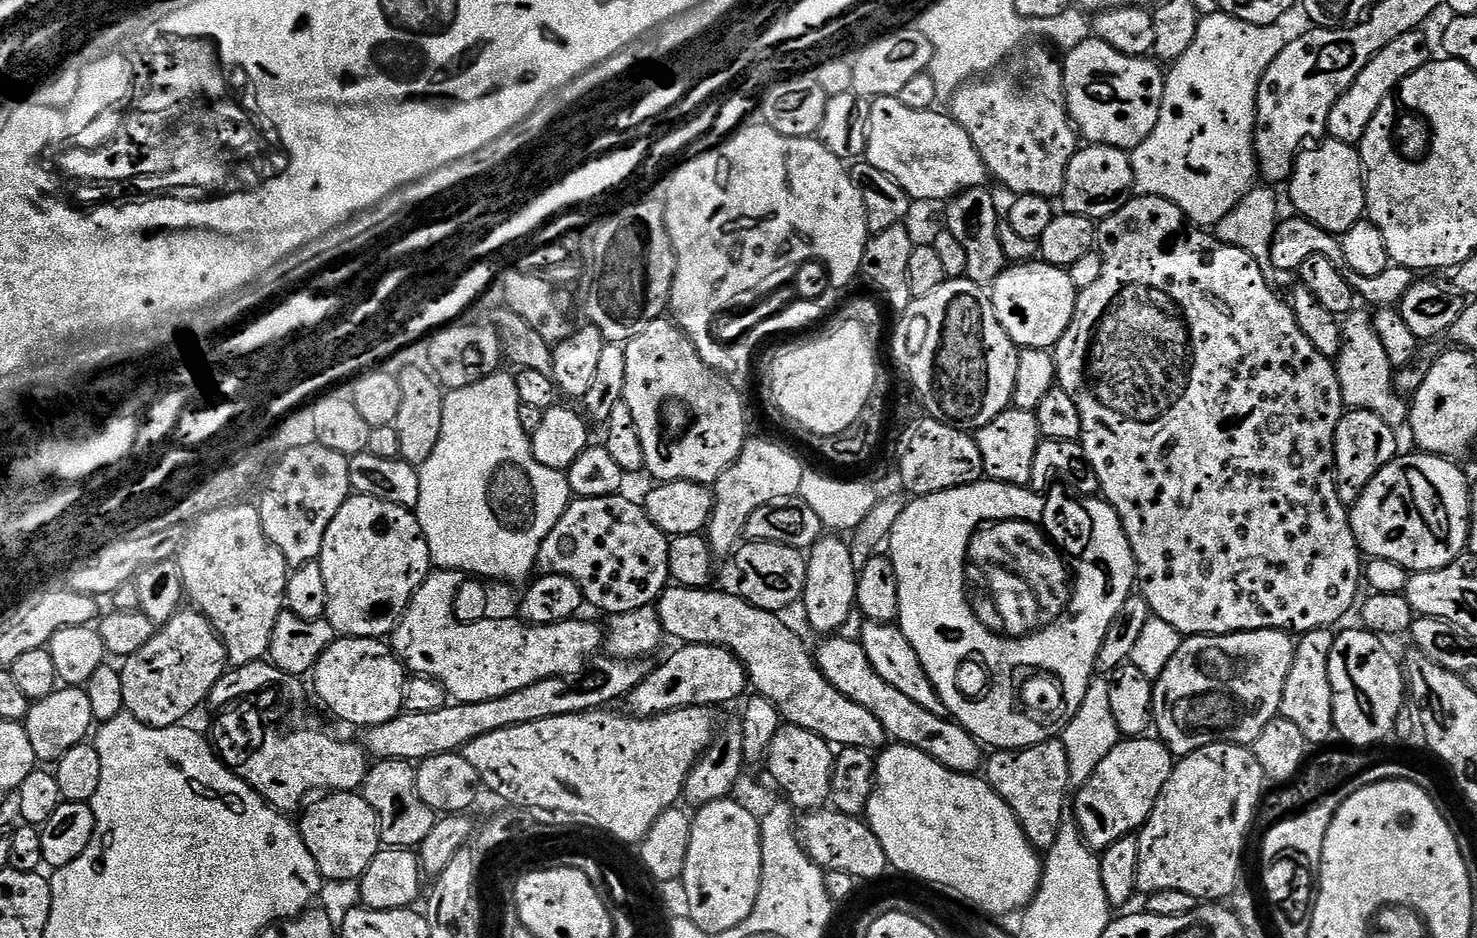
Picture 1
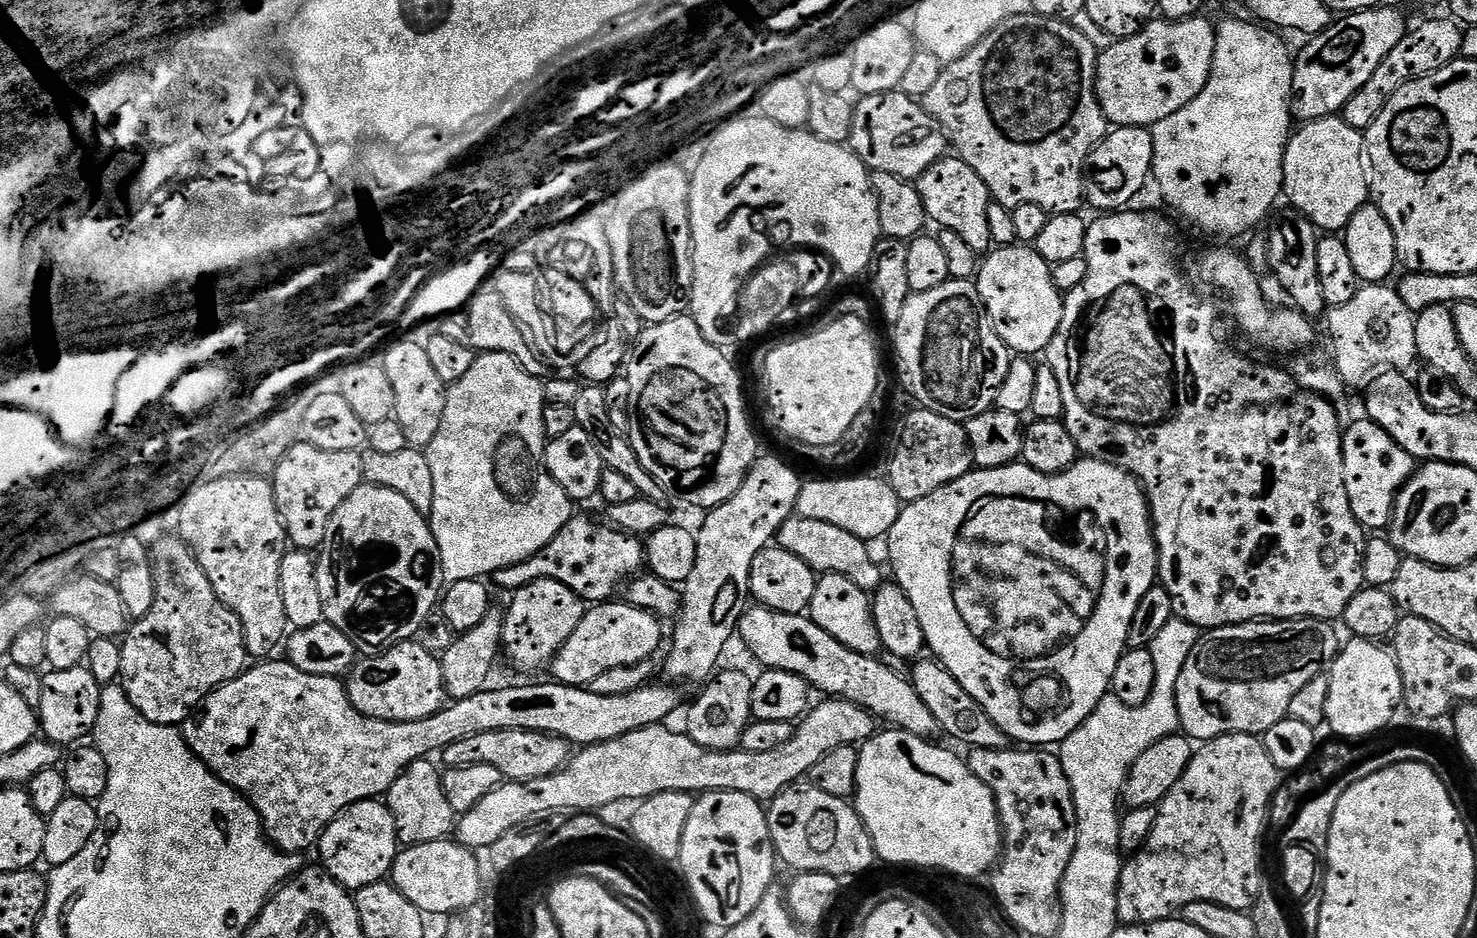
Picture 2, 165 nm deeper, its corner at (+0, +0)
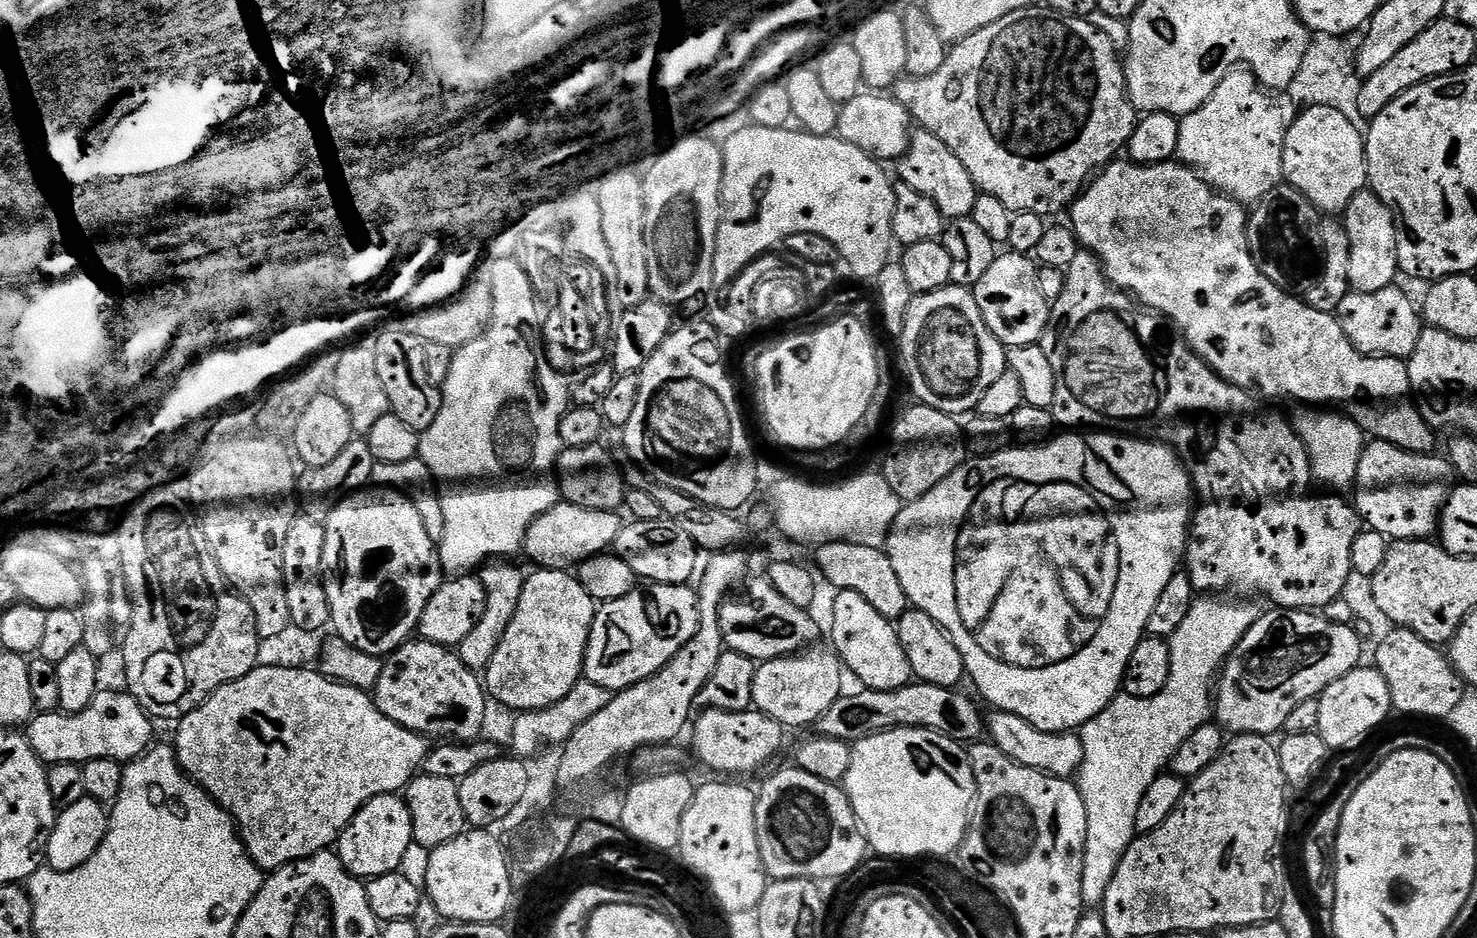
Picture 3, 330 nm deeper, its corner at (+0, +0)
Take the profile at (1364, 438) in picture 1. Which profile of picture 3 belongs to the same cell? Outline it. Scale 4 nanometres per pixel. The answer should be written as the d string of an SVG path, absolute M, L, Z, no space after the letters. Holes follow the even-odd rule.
M1369 439L1364 445L1362 462L1358 462L1358 474L1354 485L1354 507L1361 521L1371 531L1385 536L1389 542L1397 540L1427 540L1437 531L1441 512L1454 487L1452 465L1443 455L1402 450L1385 440Z

